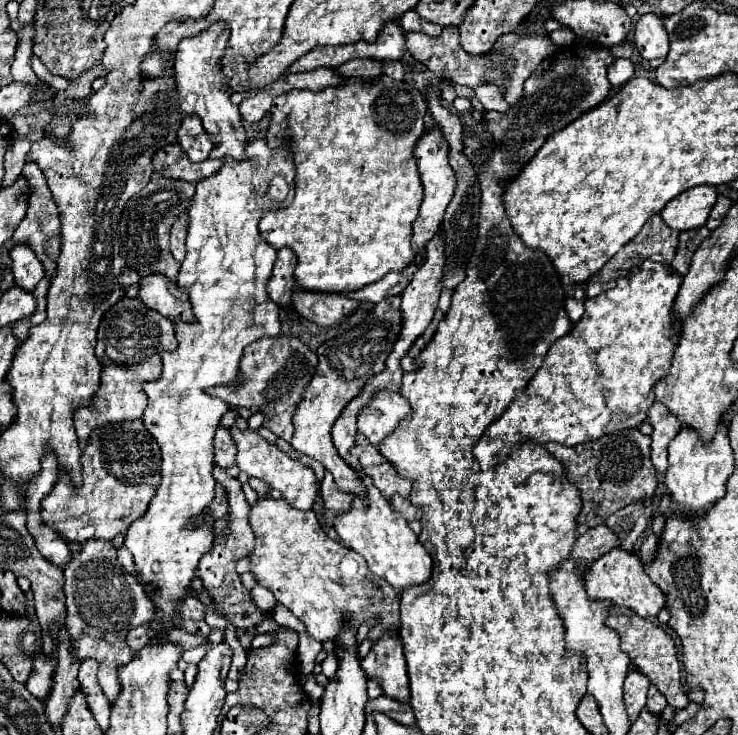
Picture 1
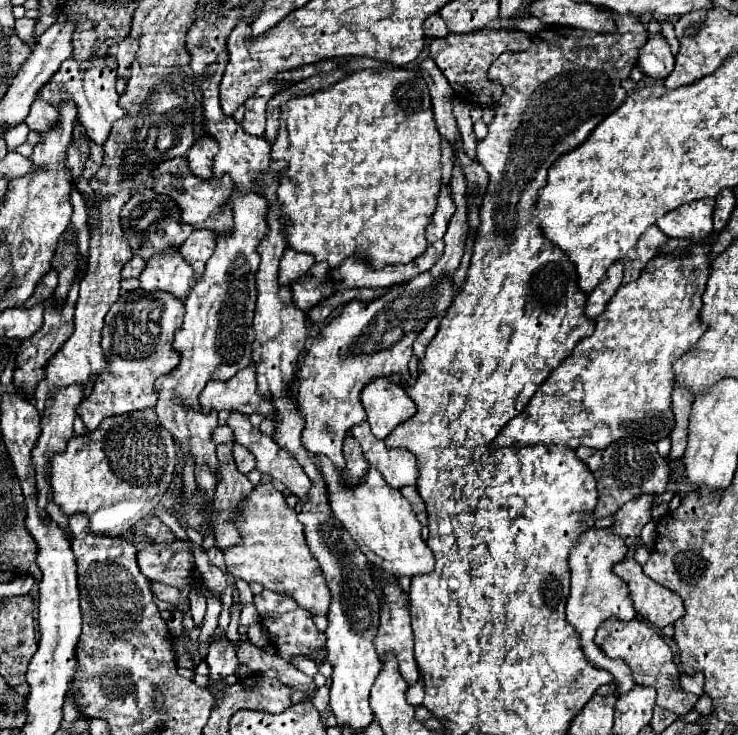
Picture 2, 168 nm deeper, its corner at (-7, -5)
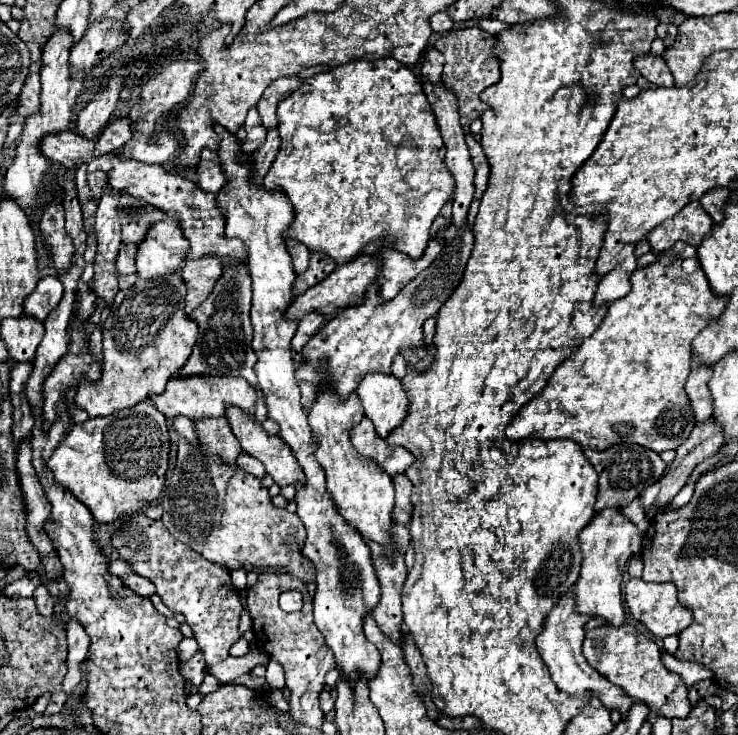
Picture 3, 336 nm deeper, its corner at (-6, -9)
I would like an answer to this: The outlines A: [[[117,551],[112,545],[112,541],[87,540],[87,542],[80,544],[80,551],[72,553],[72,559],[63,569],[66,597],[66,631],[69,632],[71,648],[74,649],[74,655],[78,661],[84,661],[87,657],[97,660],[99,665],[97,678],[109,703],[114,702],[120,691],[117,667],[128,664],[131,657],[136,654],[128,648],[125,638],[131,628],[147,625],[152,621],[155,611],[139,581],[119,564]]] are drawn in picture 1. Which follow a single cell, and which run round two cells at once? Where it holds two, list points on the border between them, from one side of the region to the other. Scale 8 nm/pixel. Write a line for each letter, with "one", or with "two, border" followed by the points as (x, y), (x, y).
A: one

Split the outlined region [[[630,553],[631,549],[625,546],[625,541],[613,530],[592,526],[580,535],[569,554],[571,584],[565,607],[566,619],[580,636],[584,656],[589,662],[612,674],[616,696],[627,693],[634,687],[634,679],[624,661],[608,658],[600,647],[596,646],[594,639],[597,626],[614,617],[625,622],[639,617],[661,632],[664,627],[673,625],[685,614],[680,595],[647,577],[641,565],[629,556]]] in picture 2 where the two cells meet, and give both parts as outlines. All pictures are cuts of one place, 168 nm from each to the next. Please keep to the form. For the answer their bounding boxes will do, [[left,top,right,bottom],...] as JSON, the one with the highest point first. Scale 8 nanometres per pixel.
[[565,526,636,696],[613,556,685,631]]

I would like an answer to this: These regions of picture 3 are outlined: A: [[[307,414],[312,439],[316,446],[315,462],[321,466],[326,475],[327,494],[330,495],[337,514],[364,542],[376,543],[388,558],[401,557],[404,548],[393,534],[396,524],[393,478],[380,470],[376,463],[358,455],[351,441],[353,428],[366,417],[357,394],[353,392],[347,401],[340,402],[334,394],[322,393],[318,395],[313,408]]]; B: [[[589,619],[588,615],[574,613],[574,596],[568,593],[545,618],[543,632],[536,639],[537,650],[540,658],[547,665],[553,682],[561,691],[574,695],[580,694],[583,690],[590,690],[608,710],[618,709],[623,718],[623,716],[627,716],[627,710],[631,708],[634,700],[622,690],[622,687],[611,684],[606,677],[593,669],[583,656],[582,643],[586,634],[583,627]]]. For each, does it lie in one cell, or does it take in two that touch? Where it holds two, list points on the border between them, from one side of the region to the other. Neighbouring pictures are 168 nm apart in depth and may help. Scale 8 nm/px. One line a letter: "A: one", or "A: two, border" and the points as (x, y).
A: one
B: one

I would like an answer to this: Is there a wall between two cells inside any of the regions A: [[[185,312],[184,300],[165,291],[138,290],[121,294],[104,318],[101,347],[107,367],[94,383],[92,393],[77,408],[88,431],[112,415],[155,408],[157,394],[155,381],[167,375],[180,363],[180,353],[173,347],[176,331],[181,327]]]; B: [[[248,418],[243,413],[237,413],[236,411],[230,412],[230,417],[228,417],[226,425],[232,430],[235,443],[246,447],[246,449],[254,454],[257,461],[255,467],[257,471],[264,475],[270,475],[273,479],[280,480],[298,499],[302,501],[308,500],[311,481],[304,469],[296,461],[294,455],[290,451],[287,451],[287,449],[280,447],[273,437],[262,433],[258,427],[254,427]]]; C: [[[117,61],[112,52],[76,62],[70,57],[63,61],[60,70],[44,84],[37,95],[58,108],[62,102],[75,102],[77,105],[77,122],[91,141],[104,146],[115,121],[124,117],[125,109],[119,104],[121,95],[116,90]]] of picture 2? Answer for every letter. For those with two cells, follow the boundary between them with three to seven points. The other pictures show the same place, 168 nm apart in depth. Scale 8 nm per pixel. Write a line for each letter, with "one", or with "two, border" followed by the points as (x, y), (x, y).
A: one
B: one
C: one

